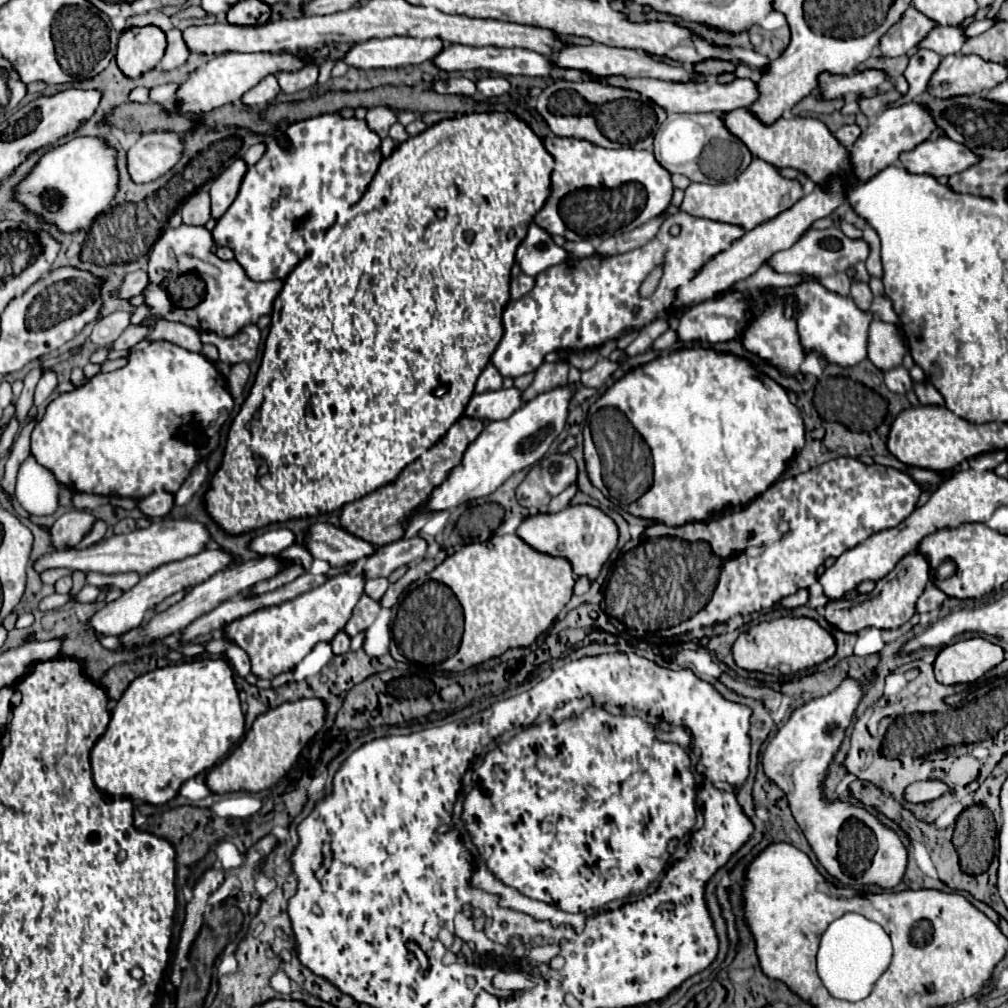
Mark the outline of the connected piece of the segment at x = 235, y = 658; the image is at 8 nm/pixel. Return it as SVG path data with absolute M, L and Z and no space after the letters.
M229 645L223 655L225 655L225 659L231 663L231 667L235 669L235 673L237 673L239 677L247 677L247 675L251 673L249 657L247 657L247 653L245 653L243 649L239 649L237 645Z

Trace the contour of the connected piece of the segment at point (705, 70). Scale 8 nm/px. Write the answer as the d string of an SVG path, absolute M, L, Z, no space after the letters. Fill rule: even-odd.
M709 59L709 61L701 61L695 65L695 71L707 77L715 77L721 73L733 73L737 69L737 65L733 61L721 61L721 59Z

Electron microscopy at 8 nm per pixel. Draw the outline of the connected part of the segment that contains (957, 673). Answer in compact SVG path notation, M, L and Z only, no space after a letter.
M983 637L965 639L941 649L935 661L935 677L943 685L973 683L1003 659L999 645Z

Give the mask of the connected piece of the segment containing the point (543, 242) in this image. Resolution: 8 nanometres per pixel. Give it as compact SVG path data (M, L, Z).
M535 223L529 227L527 237L517 249L517 263L521 265L521 271L529 273L531 277L553 265L559 265L565 259L567 251L563 247L557 247L553 243L553 237Z

